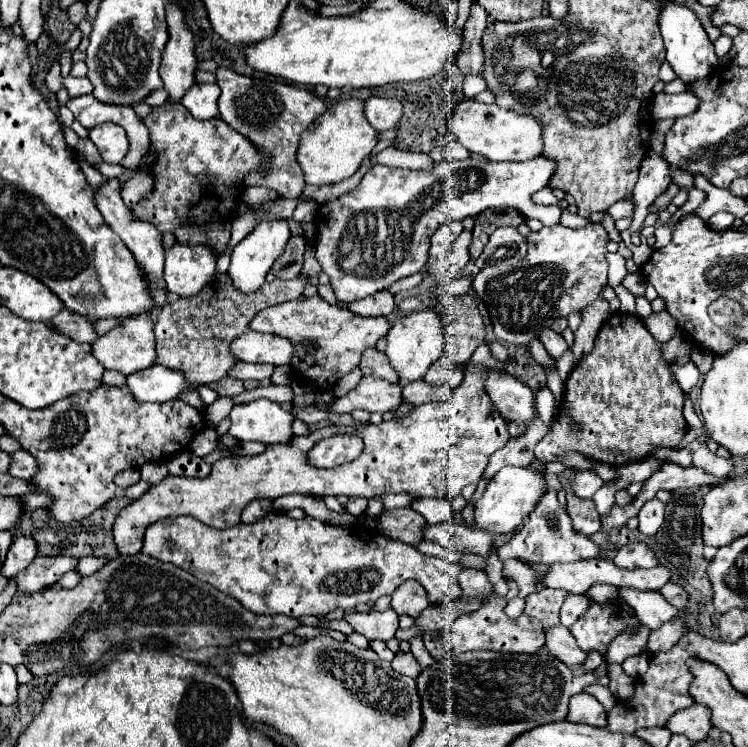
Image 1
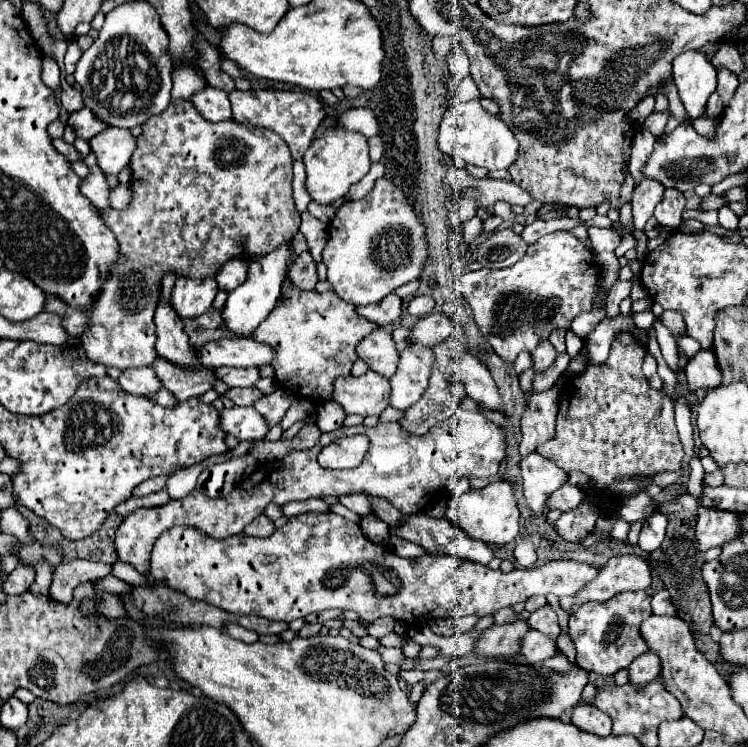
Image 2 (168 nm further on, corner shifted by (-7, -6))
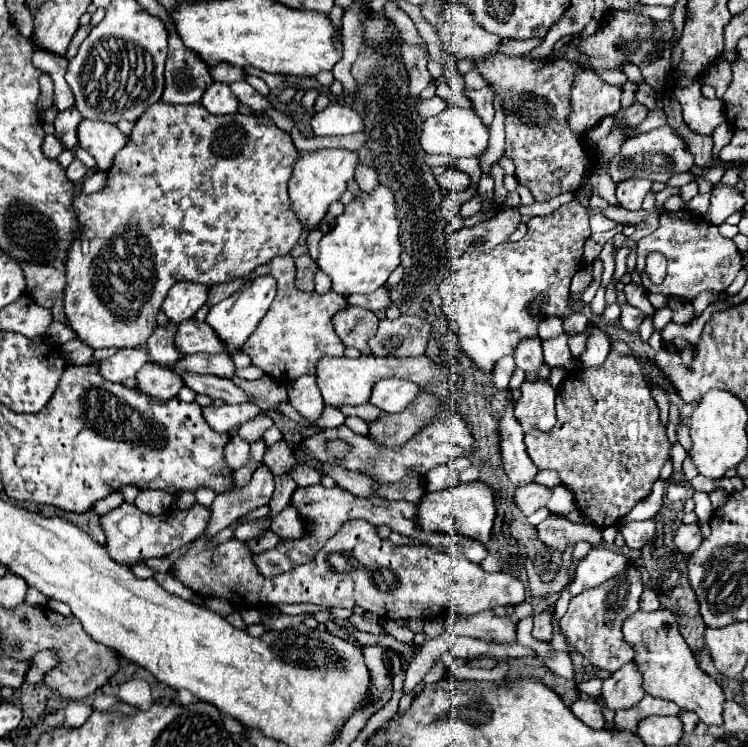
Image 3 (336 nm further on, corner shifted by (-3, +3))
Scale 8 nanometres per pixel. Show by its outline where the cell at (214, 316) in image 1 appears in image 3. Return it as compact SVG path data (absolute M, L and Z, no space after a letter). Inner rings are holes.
M151 361L145 363L143 369L139 369L137 381L143 393L149 393L151 397L159 397L159 399L171 399L183 387L183 379L179 379L175 371Z

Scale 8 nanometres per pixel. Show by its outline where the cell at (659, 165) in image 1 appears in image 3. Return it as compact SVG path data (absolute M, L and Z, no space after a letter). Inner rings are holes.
M625 179L617 185L617 201L629 211L639 211L651 185L653 183L647 179Z

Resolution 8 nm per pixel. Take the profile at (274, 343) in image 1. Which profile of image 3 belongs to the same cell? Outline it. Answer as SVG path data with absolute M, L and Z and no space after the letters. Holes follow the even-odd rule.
M187 319L179 323L179 333L175 337L175 343L179 345L181 353L185 355L197 355L197 353L229 353L227 345L217 337L217 333L203 321Z

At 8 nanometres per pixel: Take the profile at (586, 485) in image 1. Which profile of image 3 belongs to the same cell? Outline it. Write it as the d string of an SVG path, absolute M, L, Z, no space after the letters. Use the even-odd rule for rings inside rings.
M531 483L531 485L515 489L515 503L525 515L531 515L539 507L547 505L547 501L551 499L551 493L553 493L551 487L545 487L545 485L539 485L539 483Z

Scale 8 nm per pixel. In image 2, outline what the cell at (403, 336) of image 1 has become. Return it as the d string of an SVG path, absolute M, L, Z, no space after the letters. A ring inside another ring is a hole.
M405 342L401 346L401 360L399 360L397 372L389 380L391 388L393 388L389 406L397 408L397 410L405 410L423 396L429 376L431 376L433 360L435 360L435 356L433 356L431 348L425 348L419 344L409 344L409 342Z

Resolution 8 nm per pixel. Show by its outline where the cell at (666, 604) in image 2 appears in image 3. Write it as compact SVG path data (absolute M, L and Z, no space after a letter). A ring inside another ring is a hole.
M649 587L643 591L641 609L643 609L643 611L657 611L657 609L661 609L661 603L659 603L659 599L657 599L657 593L655 593L653 589L649 589Z

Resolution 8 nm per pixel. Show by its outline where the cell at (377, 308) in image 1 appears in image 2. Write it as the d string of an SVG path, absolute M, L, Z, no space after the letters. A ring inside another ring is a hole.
M389 294L377 304L357 306L357 312L377 326L387 326L401 316L401 298L397 298L395 294Z

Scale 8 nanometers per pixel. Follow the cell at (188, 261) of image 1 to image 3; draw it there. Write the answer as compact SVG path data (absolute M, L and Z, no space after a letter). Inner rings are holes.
M179 281L169 289L167 299L163 301L163 311L171 321L191 319L199 307L207 303L209 287L193 281Z

